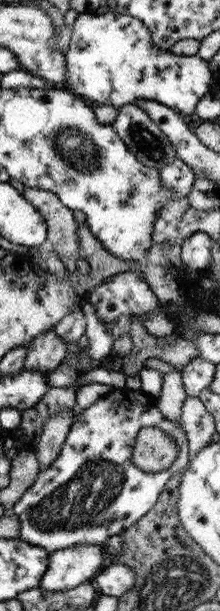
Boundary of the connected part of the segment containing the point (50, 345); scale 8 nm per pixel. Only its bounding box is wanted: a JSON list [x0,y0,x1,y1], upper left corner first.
[24,327,68,372]

